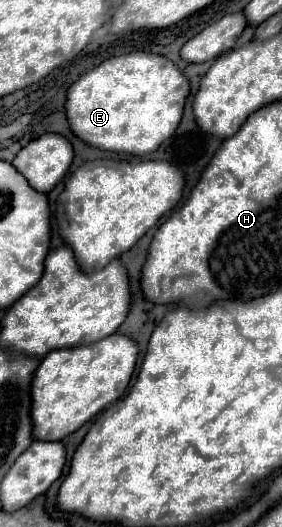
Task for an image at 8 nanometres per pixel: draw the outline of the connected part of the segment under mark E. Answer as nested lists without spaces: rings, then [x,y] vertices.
[[[131,51],[105,59],[93,71],[81,75],[67,91],[67,119],[71,131],[101,151],[145,155],[169,139],[189,97],[189,79],[165,57]]]

